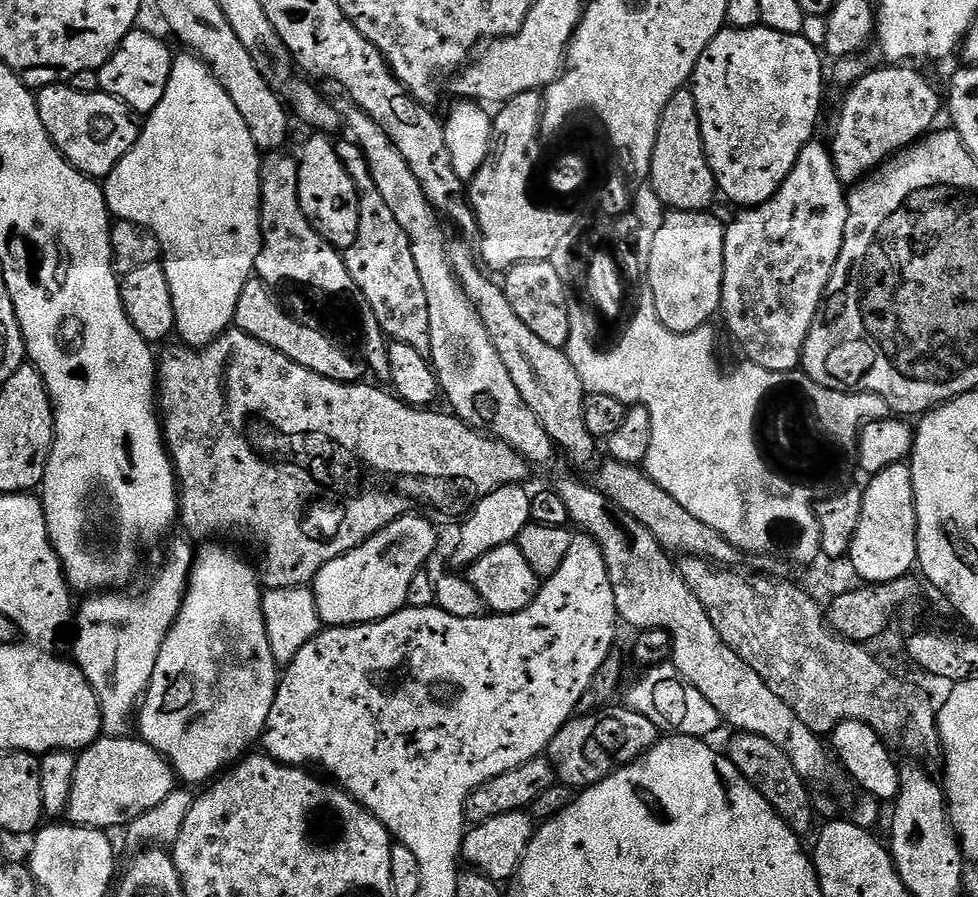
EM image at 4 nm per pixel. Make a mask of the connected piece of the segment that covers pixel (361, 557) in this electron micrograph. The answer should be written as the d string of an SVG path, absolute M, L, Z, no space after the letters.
M404 516L334 562L326 562L314 581L321 625L374 624L405 607L410 582L436 552L436 532L437 525L423 516Z

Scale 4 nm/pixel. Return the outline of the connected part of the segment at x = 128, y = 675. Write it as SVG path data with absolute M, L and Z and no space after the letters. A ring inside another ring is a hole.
M183 543L169 550L168 561L153 574L148 589L141 596L127 596L124 590L92 594L75 613L74 660L98 698L105 737L124 738L131 733L128 732L131 728L133 731L134 709L152 681L160 647L178 618L188 589L188 577L192 574L194 548L191 543Z

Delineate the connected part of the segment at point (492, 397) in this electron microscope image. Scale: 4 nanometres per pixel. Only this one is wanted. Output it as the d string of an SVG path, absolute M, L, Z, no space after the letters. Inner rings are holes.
M340 98L335 105L343 127L348 127L347 135L356 141L356 147L362 150L370 166L378 194L382 194L398 226L402 226L402 230L406 230L406 238L410 238L414 266L418 266L418 278L422 278L422 286L426 290L426 306L430 314L430 359L443 399L452 403L451 411L471 428L501 440L524 457L529 465L550 463L554 453L550 434L546 434L534 410L522 402L518 386L514 386L502 357L498 350L494 350L494 342L490 342L490 334L486 334L486 326L482 326L482 318L478 318L478 310L474 310L470 298L466 298L458 282L448 253L450 239L440 225L440 213L433 208L426 194L422 194L418 178L414 178L410 166L406 166L406 158L398 154L398 146L386 138L382 126L378 126L378 122L366 115L353 100Z

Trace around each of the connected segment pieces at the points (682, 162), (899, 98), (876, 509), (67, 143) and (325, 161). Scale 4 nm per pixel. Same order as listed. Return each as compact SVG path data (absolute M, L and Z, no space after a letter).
M691 90L674 94L674 98L666 102L666 110L662 110L652 155L650 185L664 205L678 212L705 211L711 209L717 199L716 179L708 165L708 156L704 153L698 106Z
M883 66L869 70L847 89L836 125L832 128L830 151L836 173L846 186L855 186L886 160L933 131L936 115L942 112L942 96L912 66Z
M907 463L886 466L886 470L867 482L869 484L864 488L862 518L852 543L850 565L858 570L865 585L875 586L894 582L909 575L917 567L916 499L912 469Z
M67 83L51 84L48 88L39 89L36 105L42 118L42 126L46 126L46 134L50 134L54 146L66 157L68 163L73 164L84 176L107 178L140 137L141 125L132 109L118 98L107 96L105 92L78 94L78 90L74 90Z
M312 134L298 151L298 159L298 202L302 202L302 214L326 242L341 250L354 246L354 238L358 238L358 190L350 174L346 174L342 158L338 158L333 137Z

